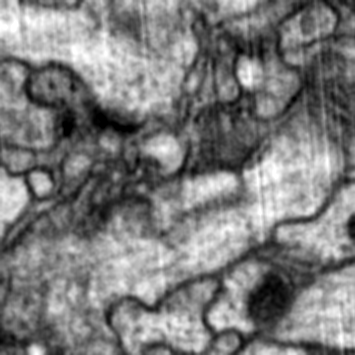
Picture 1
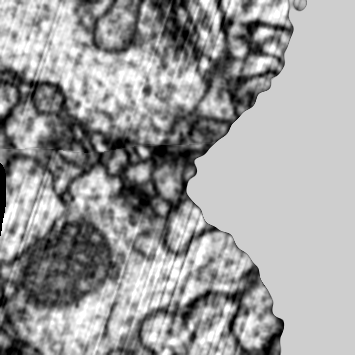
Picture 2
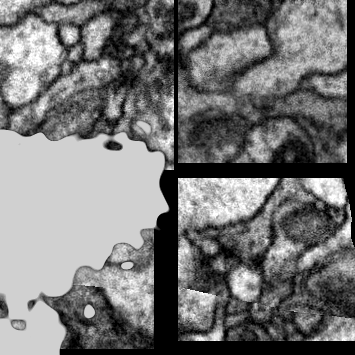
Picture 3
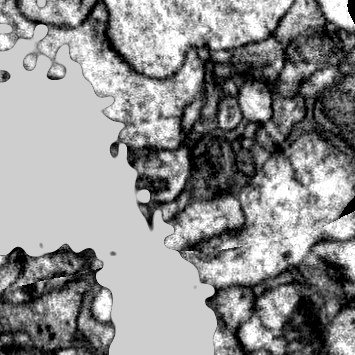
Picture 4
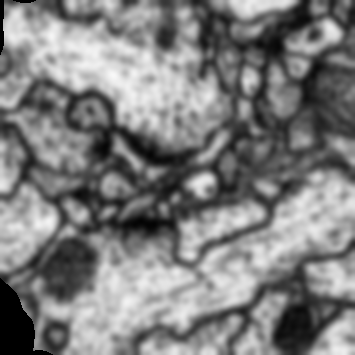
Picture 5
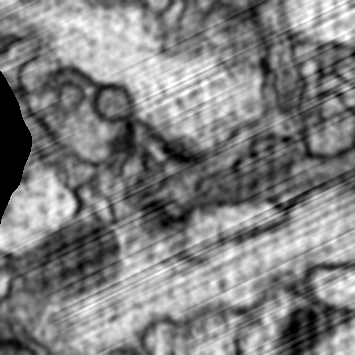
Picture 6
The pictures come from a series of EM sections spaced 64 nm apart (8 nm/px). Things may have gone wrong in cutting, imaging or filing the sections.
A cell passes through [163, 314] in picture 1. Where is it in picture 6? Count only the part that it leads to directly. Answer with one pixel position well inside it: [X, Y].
[206, 349]

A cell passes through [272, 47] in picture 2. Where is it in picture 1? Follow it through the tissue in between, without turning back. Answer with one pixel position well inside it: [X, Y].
[316, 21]

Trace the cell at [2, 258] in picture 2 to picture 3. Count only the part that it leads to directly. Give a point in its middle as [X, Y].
[32, 50]

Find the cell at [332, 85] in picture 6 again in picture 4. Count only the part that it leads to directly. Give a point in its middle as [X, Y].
[313, 86]

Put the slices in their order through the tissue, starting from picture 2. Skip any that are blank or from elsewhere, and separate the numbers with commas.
2, 6, 5, 1, 4, 3

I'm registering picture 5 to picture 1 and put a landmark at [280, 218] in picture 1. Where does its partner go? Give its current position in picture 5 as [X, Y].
[313, 253]

